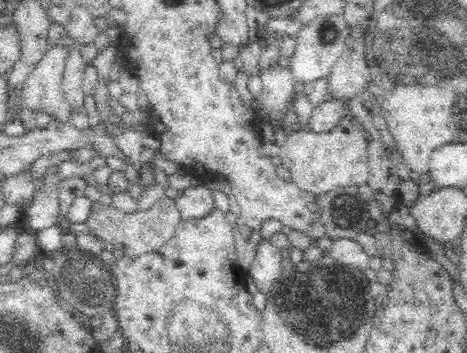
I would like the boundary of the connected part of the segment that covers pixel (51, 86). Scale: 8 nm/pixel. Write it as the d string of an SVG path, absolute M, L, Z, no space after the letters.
M65 46L54 47L47 50L42 61L32 68L26 79L23 79L21 87L21 106L29 113L46 113L50 115L51 121L61 123L61 125L72 125L72 115L74 108L67 101L62 89L65 71L65 59L67 49Z

